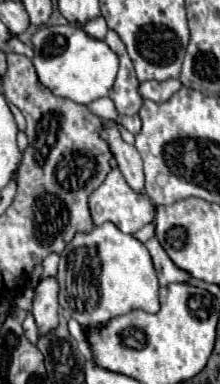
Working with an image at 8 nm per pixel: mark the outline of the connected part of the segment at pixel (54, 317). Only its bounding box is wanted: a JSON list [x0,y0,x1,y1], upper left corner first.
[32,276,58,332]

